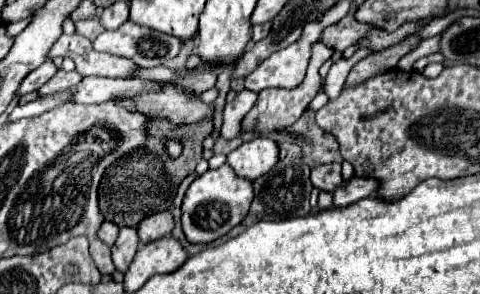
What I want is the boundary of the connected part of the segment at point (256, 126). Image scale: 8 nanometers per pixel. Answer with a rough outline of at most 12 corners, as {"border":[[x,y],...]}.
{"border":[[313,46],[297,88],[271,88],[243,118],[245,132],[293,126],[321,90],[319,68],[333,54]]}

